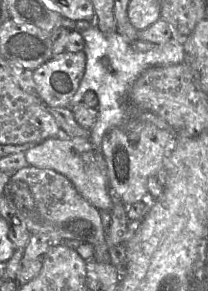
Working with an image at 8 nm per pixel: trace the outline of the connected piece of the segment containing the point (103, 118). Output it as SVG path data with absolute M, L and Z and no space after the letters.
M96 24L80 33L85 41L83 51L86 55L86 69L79 87L70 101L69 107L72 109L75 105L79 104L88 90L97 93L99 98L97 107L98 118L95 125L91 128L90 136L90 141L96 149L101 149L102 140L110 130L125 126L125 123L130 119L151 122L161 129L170 130L172 126L161 117L130 104L127 94L135 80L147 69L154 66L186 62L183 42L171 39L166 43L156 44L155 48L151 51L140 52L135 50L134 45L118 32L103 33Z

